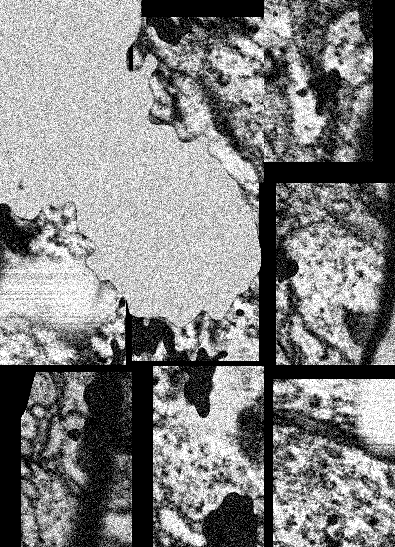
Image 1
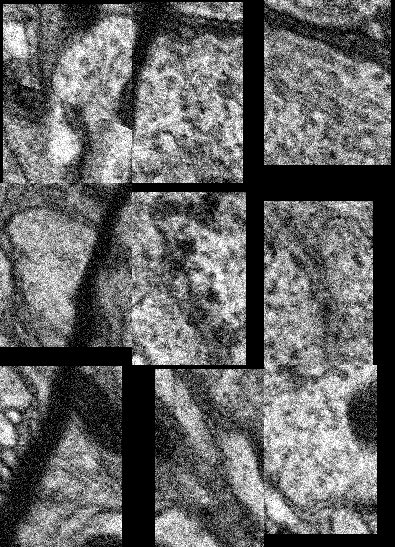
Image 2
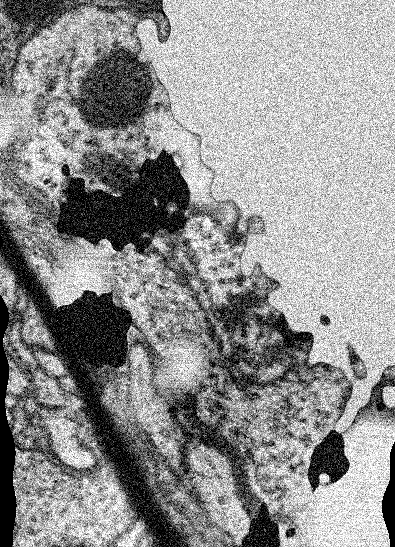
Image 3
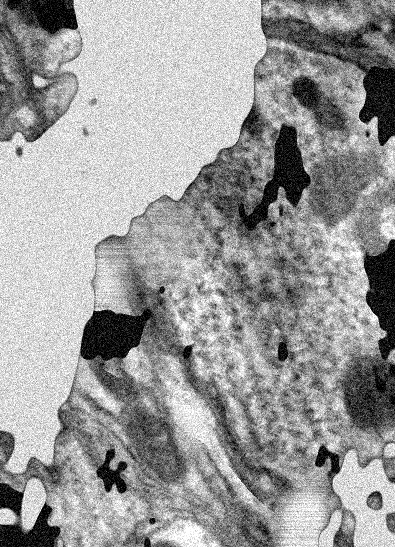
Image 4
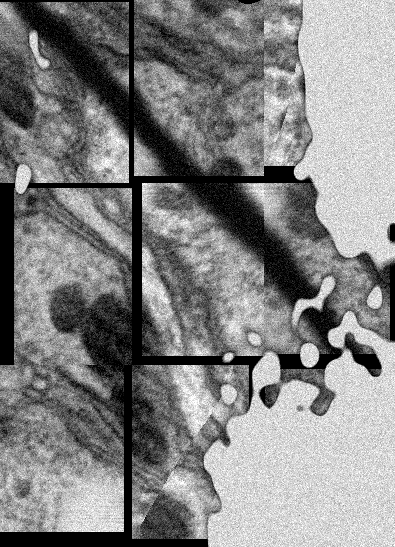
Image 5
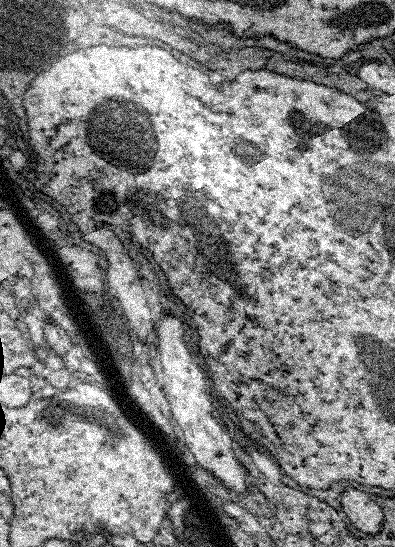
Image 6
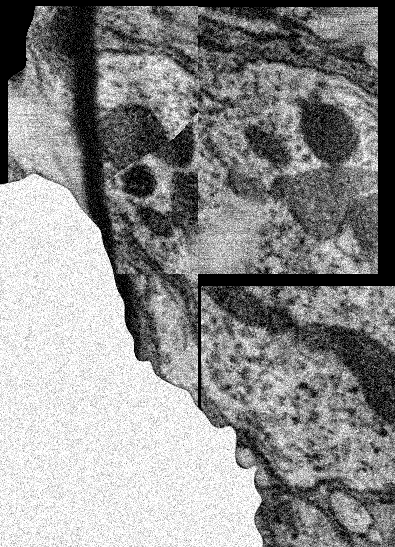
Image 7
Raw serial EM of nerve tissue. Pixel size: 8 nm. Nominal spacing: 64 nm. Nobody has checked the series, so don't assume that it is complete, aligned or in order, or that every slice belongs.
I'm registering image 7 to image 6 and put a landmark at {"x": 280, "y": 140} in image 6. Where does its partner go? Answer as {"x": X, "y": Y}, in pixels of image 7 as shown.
{"x": 283, "y": 124}

